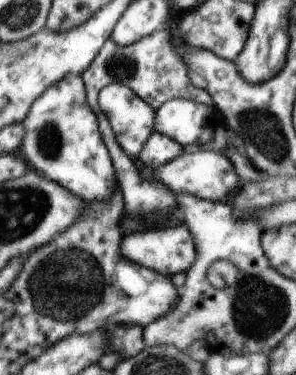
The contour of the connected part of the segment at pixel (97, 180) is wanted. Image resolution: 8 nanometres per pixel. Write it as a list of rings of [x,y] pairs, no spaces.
[[[68,75],[62,81],[58,81],[44,98],[39,98],[36,106],[32,106],[32,114],[28,114],[22,124],[26,127],[26,136],[23,138],[20,152],[33,170],[47,176],[54,182],[60,183],[72,194],[84,198],[84,200],[98,200],[106,202],[112,198],[116,190],[116,172],[110,162],[110,153],[104,144],[99,131],[99,120],[95,112],[88,104],[87,87],[80,75]]]

